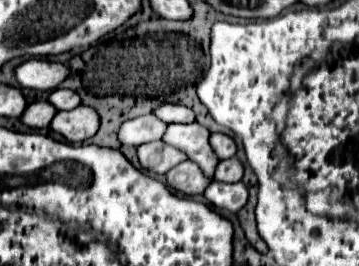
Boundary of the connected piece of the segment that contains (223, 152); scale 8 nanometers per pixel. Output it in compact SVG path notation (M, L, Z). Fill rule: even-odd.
M212 134L210 136L210 144L212 144L212 148L214 148L214 152L218 154L220 160L232 158L236 154L236 150L238 150L236 142L226 134Z

